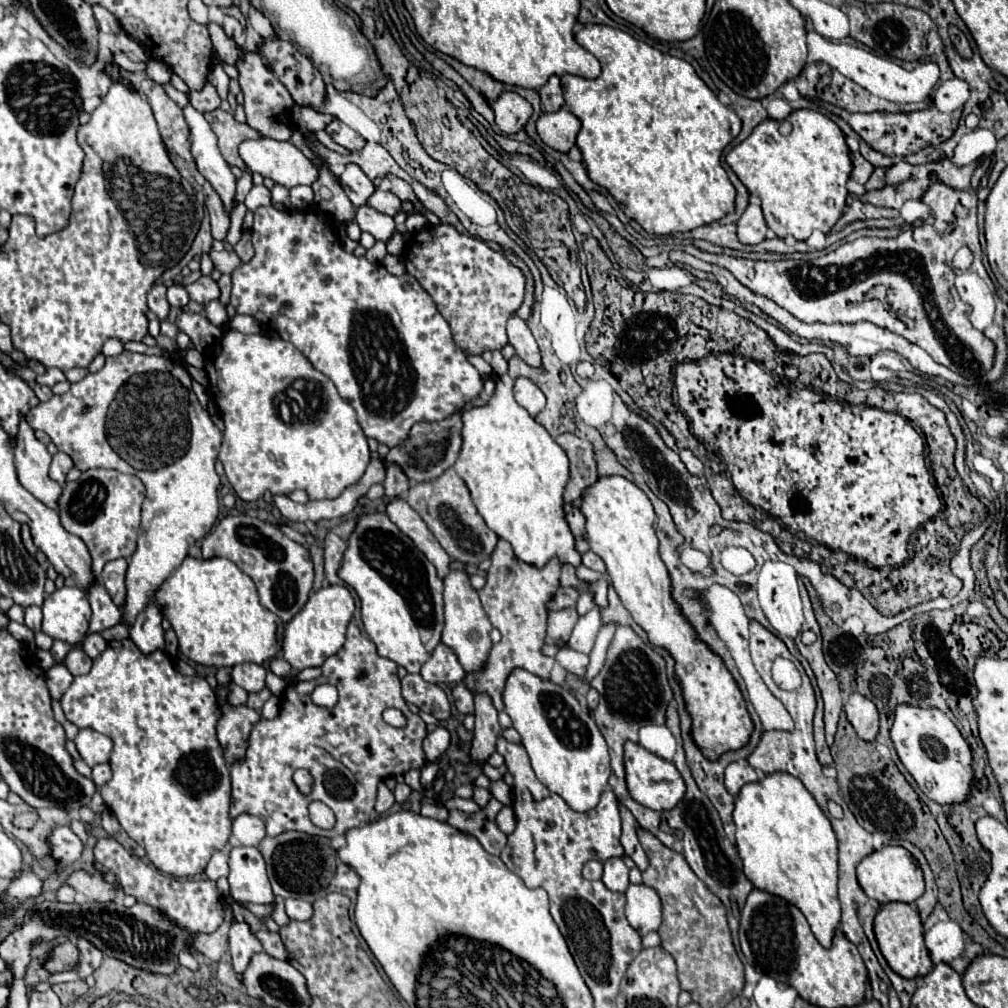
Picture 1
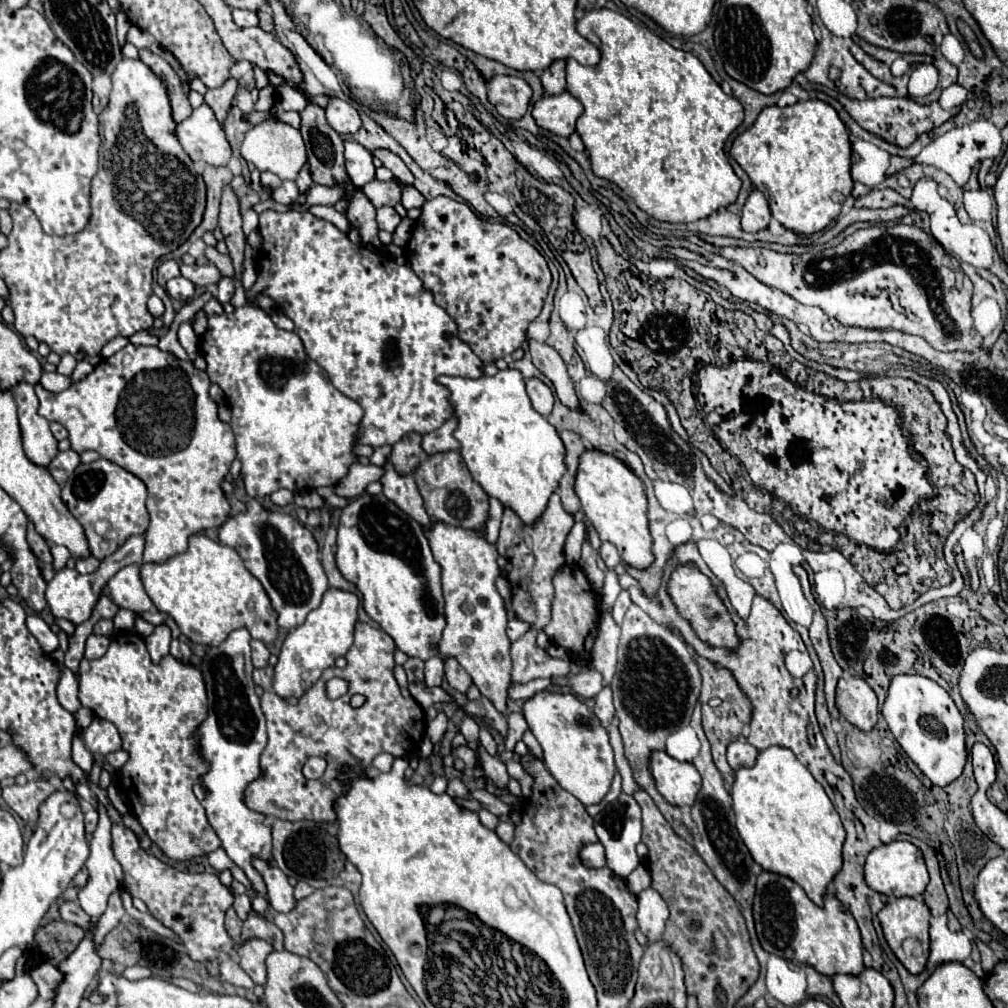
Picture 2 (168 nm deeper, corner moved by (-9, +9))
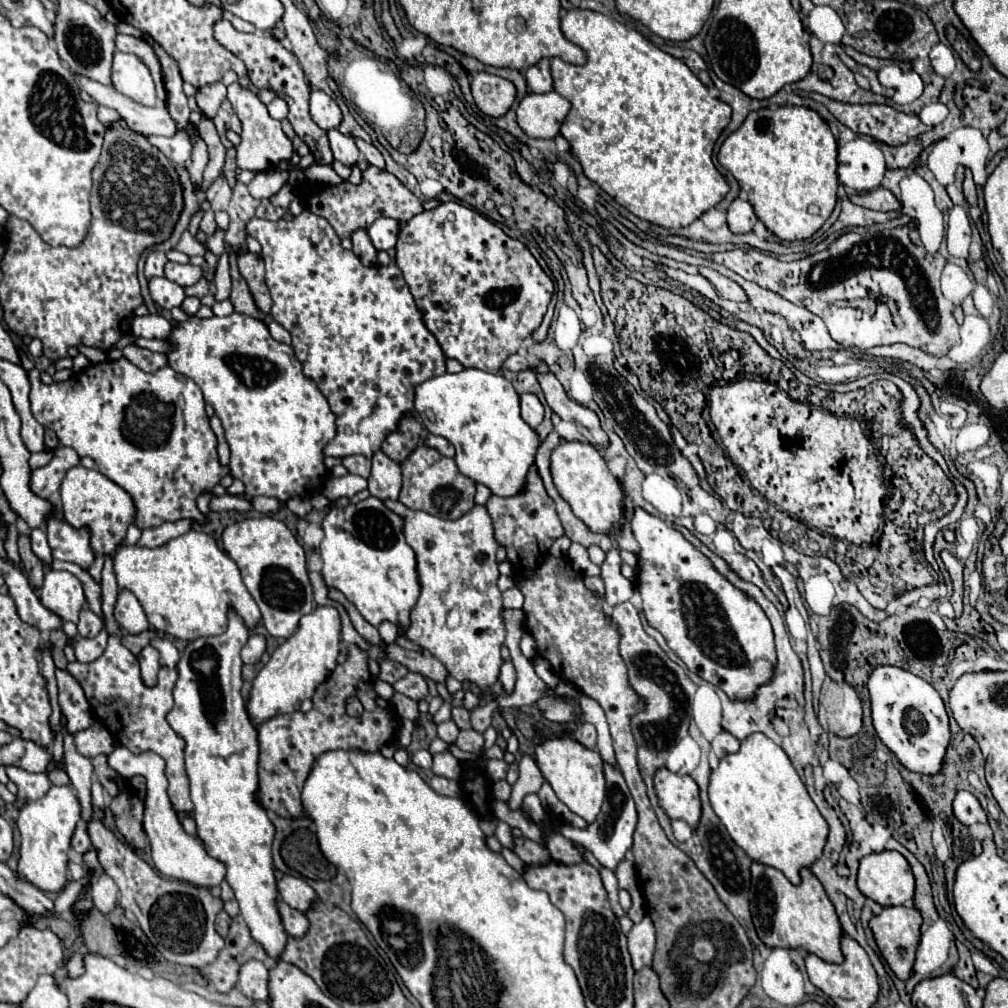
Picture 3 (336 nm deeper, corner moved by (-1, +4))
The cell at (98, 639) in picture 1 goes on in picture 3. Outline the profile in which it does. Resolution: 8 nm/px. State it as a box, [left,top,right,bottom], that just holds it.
[77,605,103,637]

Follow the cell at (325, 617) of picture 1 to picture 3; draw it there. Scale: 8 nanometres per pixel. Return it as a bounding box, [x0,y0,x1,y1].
[245,607,341,727]

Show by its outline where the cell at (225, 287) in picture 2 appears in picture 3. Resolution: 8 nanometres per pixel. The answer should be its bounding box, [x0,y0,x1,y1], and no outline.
[215,251,231,301]

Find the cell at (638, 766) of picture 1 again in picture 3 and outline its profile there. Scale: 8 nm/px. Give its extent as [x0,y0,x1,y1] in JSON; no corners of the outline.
[655,767,701,829]

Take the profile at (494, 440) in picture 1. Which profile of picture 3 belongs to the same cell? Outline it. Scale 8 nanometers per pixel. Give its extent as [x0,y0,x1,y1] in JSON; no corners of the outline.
[415,367,539,497]

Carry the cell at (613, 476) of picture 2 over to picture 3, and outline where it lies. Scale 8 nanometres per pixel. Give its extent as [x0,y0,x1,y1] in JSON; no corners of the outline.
[551,441,623,533]

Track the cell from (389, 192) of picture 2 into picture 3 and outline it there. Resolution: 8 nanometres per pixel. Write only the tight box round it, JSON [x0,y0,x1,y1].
[303,165,423,239]

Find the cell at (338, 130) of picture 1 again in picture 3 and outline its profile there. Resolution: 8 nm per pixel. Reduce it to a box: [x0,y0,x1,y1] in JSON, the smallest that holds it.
[309,87,341,129]

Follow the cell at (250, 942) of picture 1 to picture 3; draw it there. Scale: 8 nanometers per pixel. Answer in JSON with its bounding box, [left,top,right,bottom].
[239,961,269,1003]

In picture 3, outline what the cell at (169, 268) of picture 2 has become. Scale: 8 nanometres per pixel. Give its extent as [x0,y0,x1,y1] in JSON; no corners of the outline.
[145,251,167,279]

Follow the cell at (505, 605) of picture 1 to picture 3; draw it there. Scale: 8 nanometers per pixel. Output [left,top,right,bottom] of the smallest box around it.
[485,465,565,577]

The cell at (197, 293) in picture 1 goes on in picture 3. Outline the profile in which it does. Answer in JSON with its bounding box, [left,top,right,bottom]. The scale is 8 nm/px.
[165,263,201,287]

